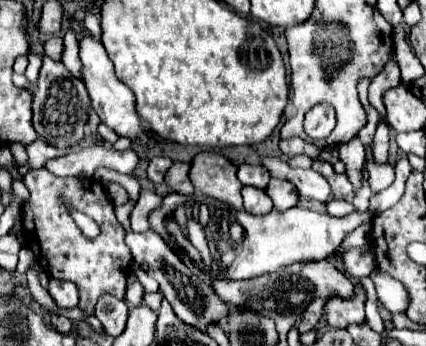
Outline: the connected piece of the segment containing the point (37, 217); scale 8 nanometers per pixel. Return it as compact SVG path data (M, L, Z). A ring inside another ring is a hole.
M29 170L23 176L25 186L31 196L23 204L23 228L29 240L29 246L37 254L37 262L59 280L71 280L79 286L79 306L93 314L97 298L103 294L113 294L123 300L125 296L125 278L131 264L131 252L123 240L123 226L115 218L113 204L105 196L105 188L91 180L91 186L85 184L83 178L59 178L49 170ZM65 196L77 210L89 210L89 216L99 224L101 232L97 238L89 240L77 228L75 220L67 214L59 198Z

